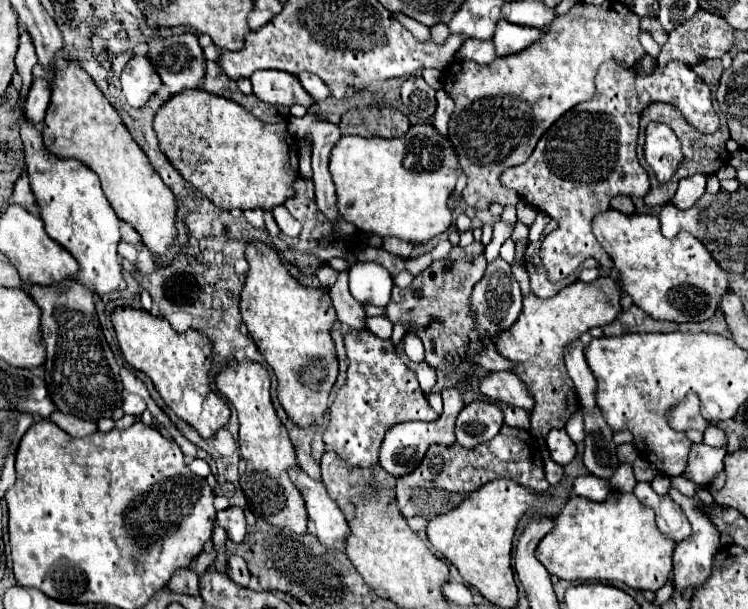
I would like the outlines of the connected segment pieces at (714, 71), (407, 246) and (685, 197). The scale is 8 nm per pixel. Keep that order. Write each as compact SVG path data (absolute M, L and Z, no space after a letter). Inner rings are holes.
M704 60L704 62L696 64L694 66L694 72L709 86L713 96L713 106L716 108L718 107L716 91L718 90L718 82L720 82L720 76L722 76L724 68L722 68L722 64L714 64L716 60ZM708 62L712 62L712 64L708 66Z
M384 238L382 240L382 248L390 254L396 254L396 256L402 256L402 258L408 258L410 252L412 252L412 242L404 242L400 238Z
M704 174L688 176L688 178L680 180L678 192L674 194L672 204L680 210L688 210L704 194L704 188L706 188L706 176Z

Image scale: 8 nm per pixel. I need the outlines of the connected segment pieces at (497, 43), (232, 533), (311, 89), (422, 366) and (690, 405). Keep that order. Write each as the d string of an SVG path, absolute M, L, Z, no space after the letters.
M500 20L500 24L496 24L496 32L492 36L496 56L502 58L502 56L516 54L516 52L528 48L534 40L538 40L538 36L540 36L538 28L518 26L518 24L510 24L506 20Z
M226 508L222 512L218 512L216 516L218 526L222 526L228 534L228 538L236 544L240 544L246 536L246 520L244 520L244 512L240 508Z
M300 72L300 74L298 74L298 80L300 80L300 84L304 86L304 90L306 90L314 100L324 100L324 98L330 96L326 84L324 84L316 74Z
M407 359L409 368L414 370L414 374L416 374L418 382L420 382L420 388L422 388L422 392L424 394L430 394L430 390L432 390L432 386L436 384L436 370L434 368L430 368L426 362L418 362L414 363Z
M688 394L686 400L682 400L676 410L670 414L672 418L672 428L674 430L698 430L698 432L704 432L708 428L708 422L702 418L700 414L700 402L698 402L698 396L696 394Z

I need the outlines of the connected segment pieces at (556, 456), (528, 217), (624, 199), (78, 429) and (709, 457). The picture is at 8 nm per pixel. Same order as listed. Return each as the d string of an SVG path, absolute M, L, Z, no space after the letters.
M552 430L552 432L548 432L546 444L548 444L552 460L556 464L560 464L560 466L572 462L572 458L576 456L576 444L570 440L566 430Z
M522 200L518 202L518 206L516 206L516 210L518 210L518 220L522 220L524 224L532 224L534 222L534 218L536 218L536 208L530 208L528 204L524 204Z
M616 196L616 198L612 198L612 204L610 204L614 210L620 210L620 212L624 212L624 214L632 214L634 212L634 202L632 202L632 198L628 198L628 196Z
M52 412L50 420L52 420L56 426L60 426L64 432L68 432L70 436L78 436L78 438L88 436L88 434L92 434L92 432L96 432L96 430L98 430L94 422L80 420L80 418L76 418L76 416L72 416L72 414Z
M694 444L688 458L686 472L690 474L692 482L698 484L712 484L714 478L724 472L724 456L718 448L710 448L706 444Z

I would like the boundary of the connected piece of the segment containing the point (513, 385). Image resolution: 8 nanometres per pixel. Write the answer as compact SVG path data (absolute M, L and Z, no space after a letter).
M492 372L480 380L480 392L488 398L518 406L524 410L534 408L534 400L528 394L524 382L514 372Z

